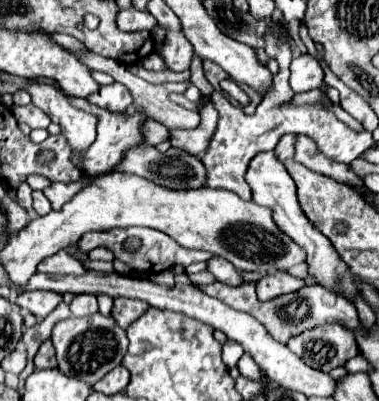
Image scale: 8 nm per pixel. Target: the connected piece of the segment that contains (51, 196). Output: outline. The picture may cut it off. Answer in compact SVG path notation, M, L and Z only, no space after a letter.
M80 177L78 181L72 181L72 183L52 183L50 187L44 189L44 195L48 197L48 201L52 203L52 209L54 211L60 211L62 205L66 201L70 201L80 189L84 189L92 179L88 177Z

